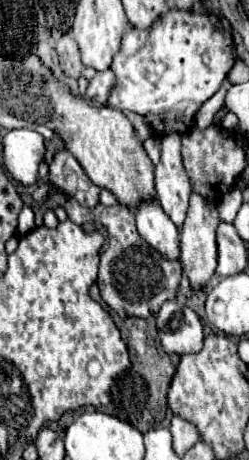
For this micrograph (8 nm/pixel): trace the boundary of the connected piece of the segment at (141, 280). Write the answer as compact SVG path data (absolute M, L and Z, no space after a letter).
M68 199L64 205L68 219L84 225L86 219L92 223L100 223L106 229L106 247L100 257L100 271L98 271L98 287L100 295L110 309L114 309L120 317L150 317L156 315L164 301L172 299L178 291L178 283L182 277L182 263L180 259L164 259L154 247L150 247L136 231L134 213L126 205L94 207L86 217L86 207L82 207L76 199Z

